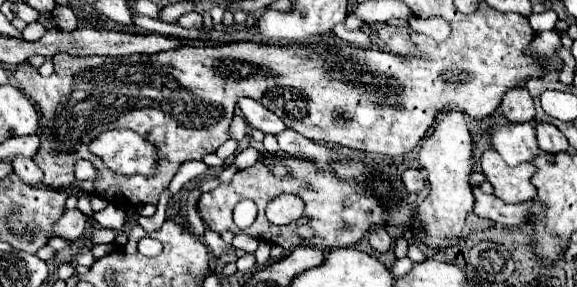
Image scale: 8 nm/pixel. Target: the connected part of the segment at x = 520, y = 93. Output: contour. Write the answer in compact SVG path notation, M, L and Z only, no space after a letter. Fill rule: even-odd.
M513 87L505 93L501 101L501 113L513 121L513 123L523 123L531 121L535 117L535 107L533 107L533 97L525 87Z

